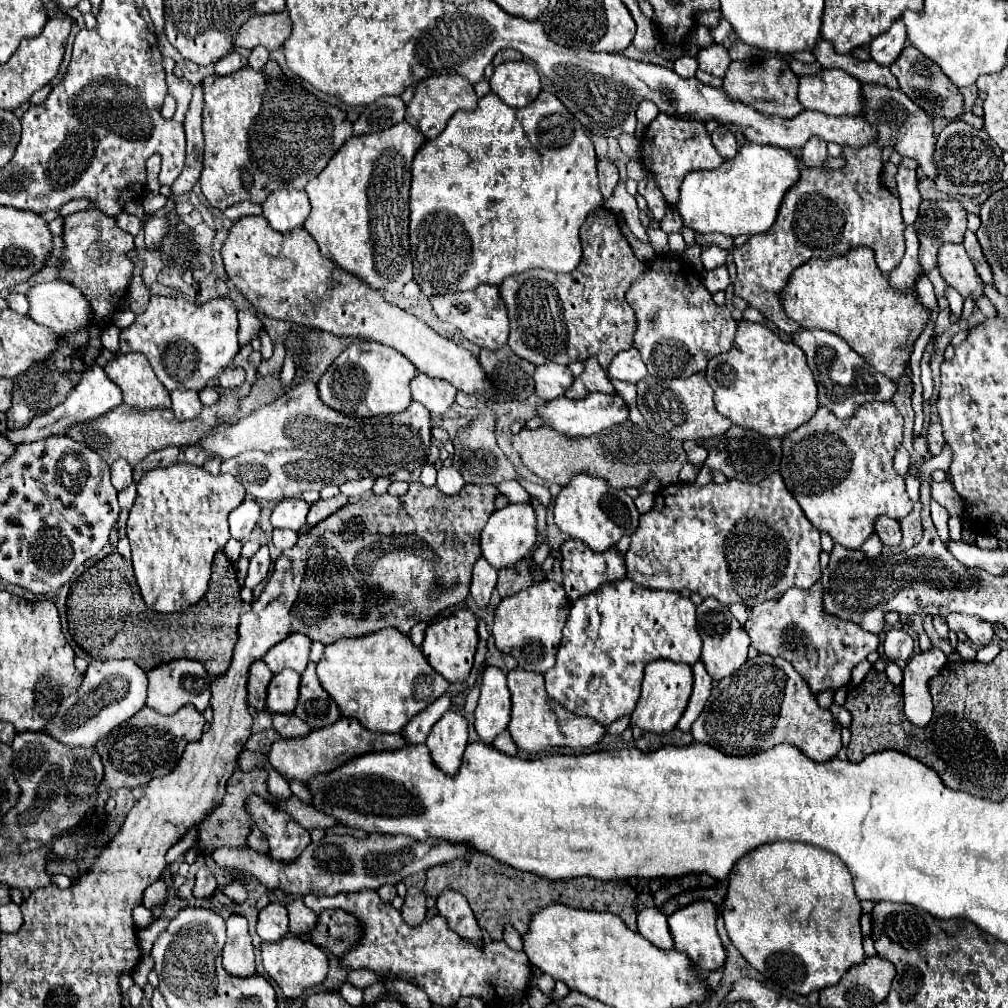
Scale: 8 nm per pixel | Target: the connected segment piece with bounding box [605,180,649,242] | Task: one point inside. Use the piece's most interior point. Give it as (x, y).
(622, 203)

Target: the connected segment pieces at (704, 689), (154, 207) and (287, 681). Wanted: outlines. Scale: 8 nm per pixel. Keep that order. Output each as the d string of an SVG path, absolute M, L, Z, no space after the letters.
M697 662L693 666L693 676L695 676L695 684L693 684L693 694L689 698L689 704L687 704L687 710L683 712L681 720L679 720L679 728L683 732L689 732L691 730L691 724L697 720L697 716L701 714L709 694L711 694L711 676L707 674L703 662Z
M147 190L145 196L143 196L143 208L145 208L147 214L155 214L159 208L165 206L165 202L167 202L165 196L161 196L161 194L151 194L149 190Z
M283 670L273 676L267 686L267 710L273 714L291 714L299 698L299 674Z

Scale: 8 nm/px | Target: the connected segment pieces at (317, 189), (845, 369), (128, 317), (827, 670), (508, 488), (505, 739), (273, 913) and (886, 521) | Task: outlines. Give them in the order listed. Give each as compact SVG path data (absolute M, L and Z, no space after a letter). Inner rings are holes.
M405 120L381 132L351 136L337 150L335 158L331 158L325 170L305 186L311 200L311 214L303 226L317 240L321 254L343 270L359 276L371 288L395 296L401 294L409 280L413 280L413 266L409 258L409 186L411 162L423 142L423 134Z
M801 328L793 334L793 342L805 352L807 364L815 374L819 388L819 404L827 406L837 418L845 420L855 414L855 410L873 400L891 400L895 396L895 382L877 372L867 360L863 360L841 336L829 330L809 330Z
M130 309L118 310L112 315L112 323L120 329L130 326L135 321L135 314Z
M819 582L807 590L791 588L779 600L761 602L759 606L749 608L747 614L749 618L743 628L751 638L751 646L755 646L759 654L769 654L773 658L781 656L791 662L805 682L809 682L813 694L847 686L853 666L879 646L877 634L863 630L853 622L843 622L823 610L823 586L819 586Z
M511 480L511 482L501 482L501 484L497 486L497 490L499 490L503 496L507 496L509 502L531 504L531 496L529 496L527 490L525 490L519 482L515 482L515 480Z
M505 730L503 734L499 734L499 738L495 738L495 744L493 744L499 752L505 752L505 754L509 754L509 756L513 756L513 754L517 754L517 748L515 748L515 744L513 744L513 740L511 740L511 736L509 736L509 732Z
M271 902L259 912L257 934L263 938L263 942L279 942L287 932L289 932L289 918L283 904Z
M879 516L879 520L875 520L875 534L885 548L897 548L901 544L901 526L893 518Z

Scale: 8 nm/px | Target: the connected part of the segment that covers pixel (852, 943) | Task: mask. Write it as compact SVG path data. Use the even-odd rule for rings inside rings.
M771 842L771 846L759 846L759 850L751 850L751 854L745 854L743 858L739 858L739 862L735 862L731 874L729 874L729 886L727 886L727 896L723 902L723 920L725 920L725 930L733 942L733 946L743 954L743 958L757 968L765 978L769 978L773 984L787 988L791 992L803 994L807 996L813 990L821 990L827 986L833 986L835 982L841 980L841 976L851 968L857 966L865 960L863 954L863 946L861 946L861 928L859 928L859 916L861 916L861 904L859 898L855 896L853 890L853 882L851 882L851 874L847 870L847 866L843 866L843 862L839 862L839 858L835 858L835 854L827 854L825 850L819 850L815 846L803 846L803 842Z

